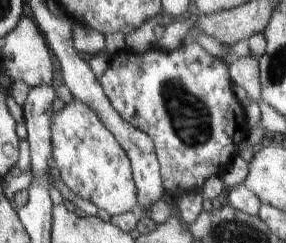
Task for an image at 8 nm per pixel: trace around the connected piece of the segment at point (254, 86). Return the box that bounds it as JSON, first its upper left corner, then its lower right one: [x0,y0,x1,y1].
[228,56,261,103]

